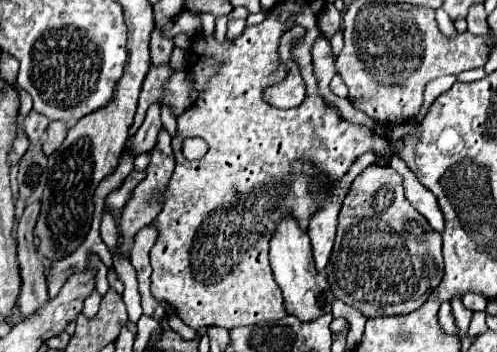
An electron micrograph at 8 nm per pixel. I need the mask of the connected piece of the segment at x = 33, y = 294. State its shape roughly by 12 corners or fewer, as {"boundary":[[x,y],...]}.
{"boundary":[[40,201],[18,221],[18,307],[34,315],[48,301],[44,263],[34,249]]}

